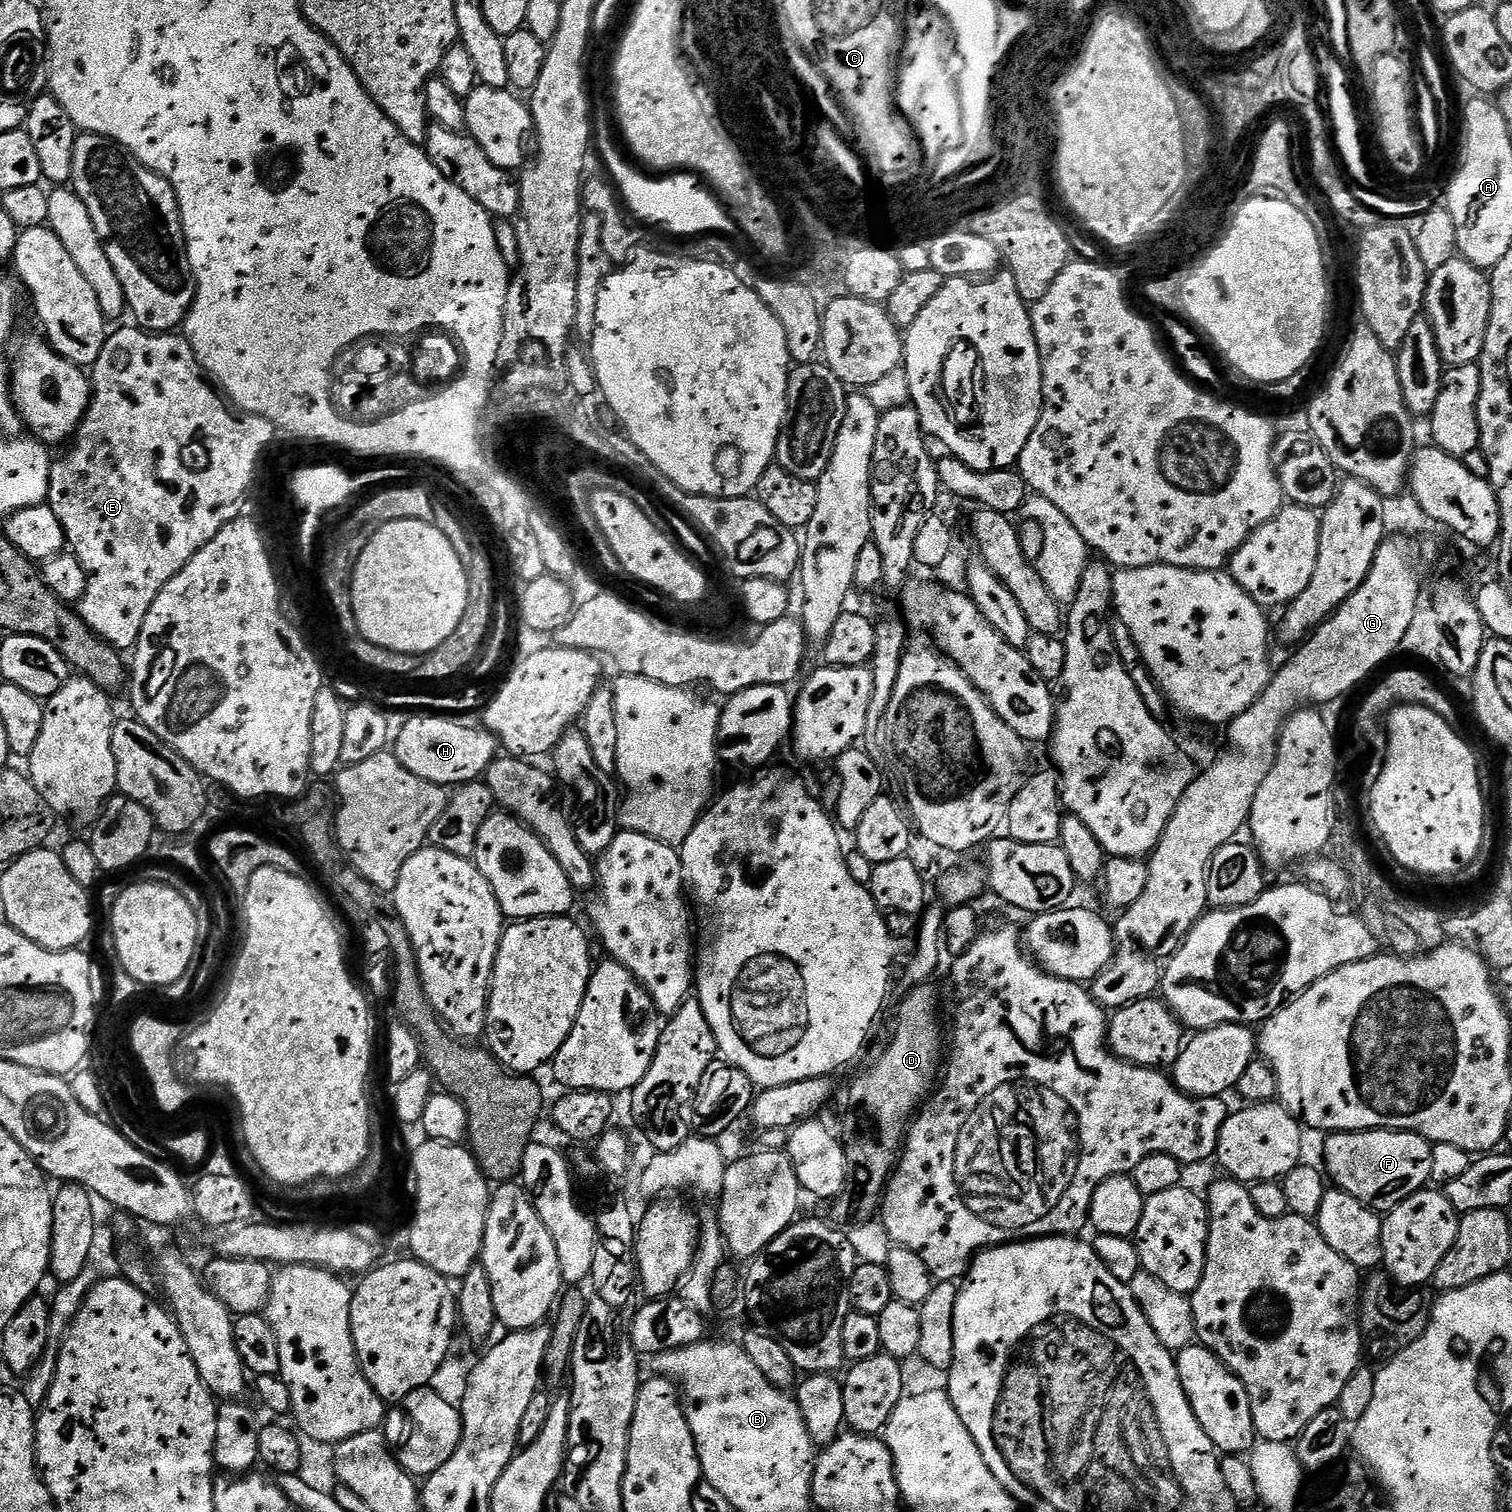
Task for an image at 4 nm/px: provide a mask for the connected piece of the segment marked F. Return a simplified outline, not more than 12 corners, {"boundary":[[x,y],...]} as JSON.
{"boundary":[[1373,1128],[1325,1140],[1327,1179],[1377,1214],[1431,1181],[1433,1143]]}

